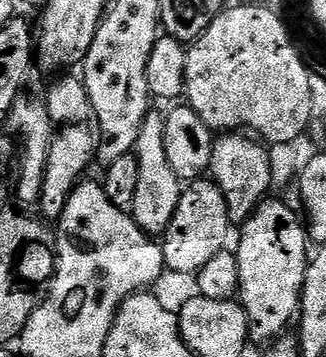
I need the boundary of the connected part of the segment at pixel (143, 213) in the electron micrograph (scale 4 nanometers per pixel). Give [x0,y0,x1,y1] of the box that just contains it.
[129,112,181,235]

